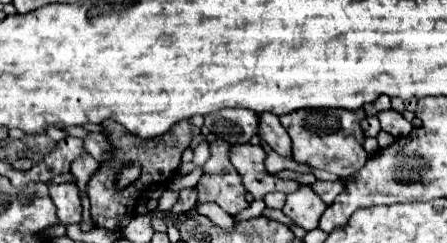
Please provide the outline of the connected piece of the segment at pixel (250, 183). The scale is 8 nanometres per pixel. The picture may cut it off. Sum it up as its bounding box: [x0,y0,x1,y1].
[231,145,299,199]

